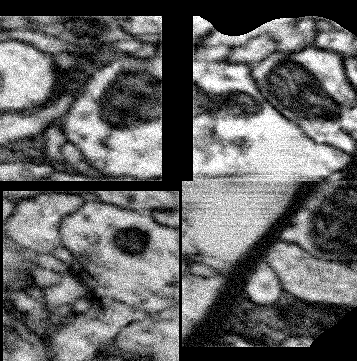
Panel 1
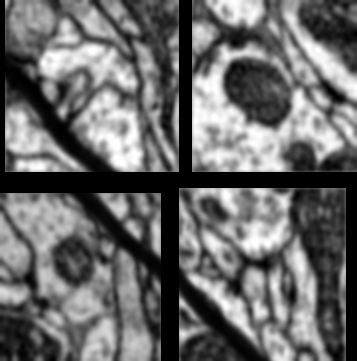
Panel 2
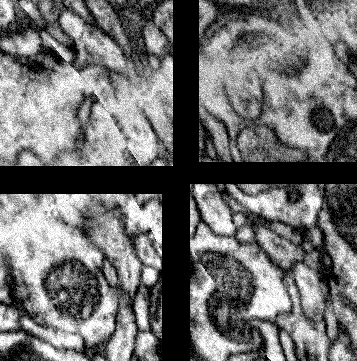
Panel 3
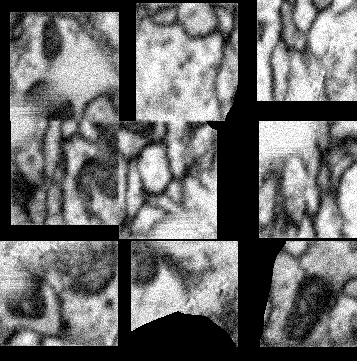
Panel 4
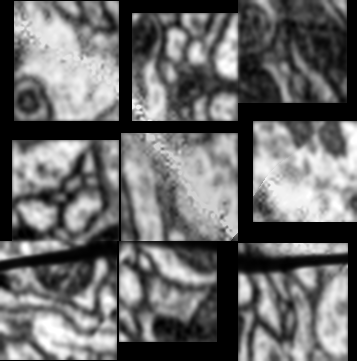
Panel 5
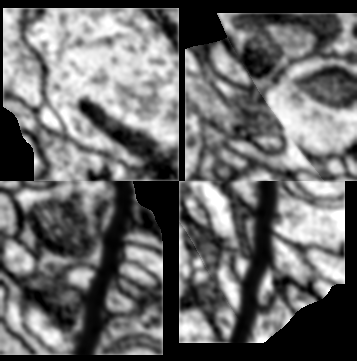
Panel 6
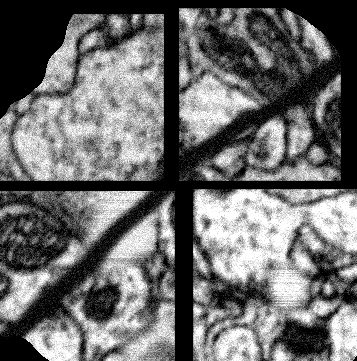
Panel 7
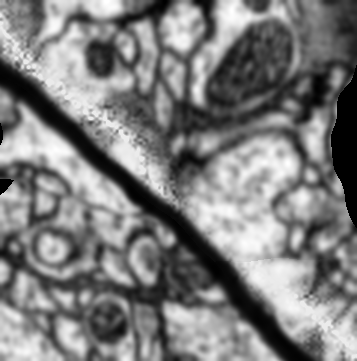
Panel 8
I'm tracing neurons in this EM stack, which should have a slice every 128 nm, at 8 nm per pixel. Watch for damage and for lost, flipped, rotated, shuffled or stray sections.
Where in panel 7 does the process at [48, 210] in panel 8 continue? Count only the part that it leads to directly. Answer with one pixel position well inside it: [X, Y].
[345, 273]

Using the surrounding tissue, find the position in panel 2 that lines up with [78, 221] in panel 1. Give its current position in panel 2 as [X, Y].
[104, 106]

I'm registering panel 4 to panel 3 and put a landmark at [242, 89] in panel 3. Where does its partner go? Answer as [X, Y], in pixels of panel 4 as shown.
[107, 106]

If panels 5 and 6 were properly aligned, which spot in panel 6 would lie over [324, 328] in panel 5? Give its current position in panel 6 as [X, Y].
[192, 120]

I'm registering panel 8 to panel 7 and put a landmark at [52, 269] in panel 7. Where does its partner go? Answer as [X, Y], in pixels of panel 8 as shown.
[220, 41]

